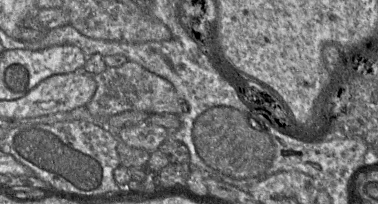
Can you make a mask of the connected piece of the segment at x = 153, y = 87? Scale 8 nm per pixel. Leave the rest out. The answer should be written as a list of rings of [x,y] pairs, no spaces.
[[[128,60],[122,66],[107,67],[102,73],[93,76],[97,83],[97,89],[86,107],[96,118],[107,119],[112,115],[126,111],[180,115],[188,110],[187,104],[179,98],[174,86],[168,80],[152,73],[136,62]]]

